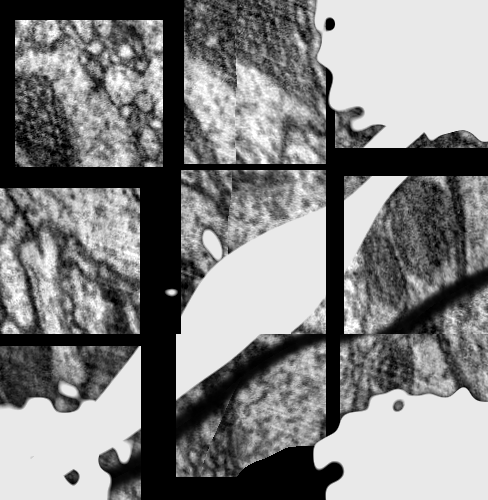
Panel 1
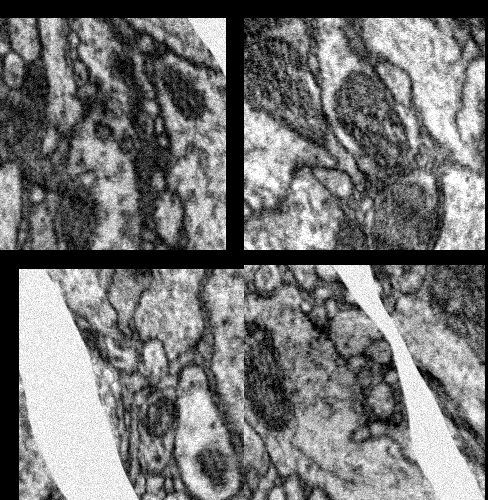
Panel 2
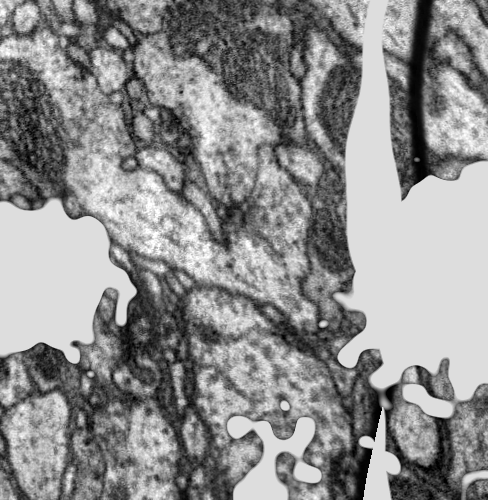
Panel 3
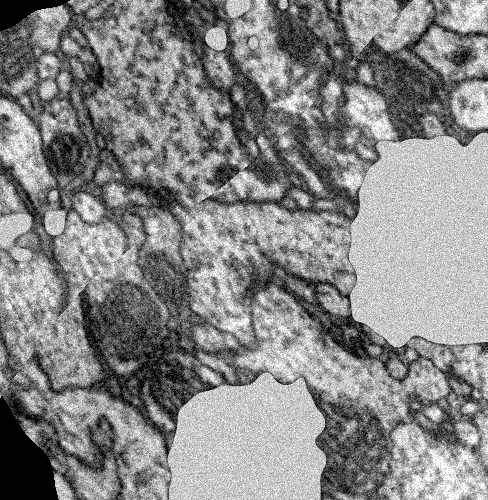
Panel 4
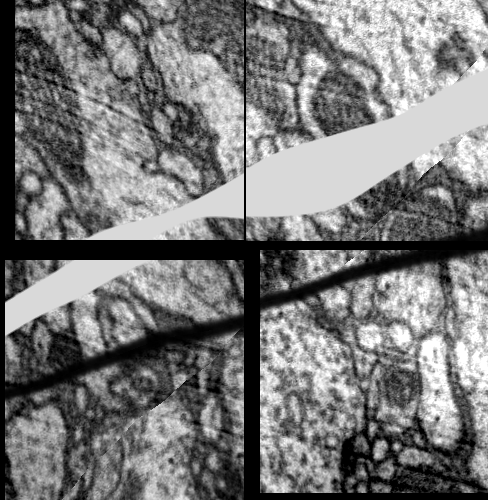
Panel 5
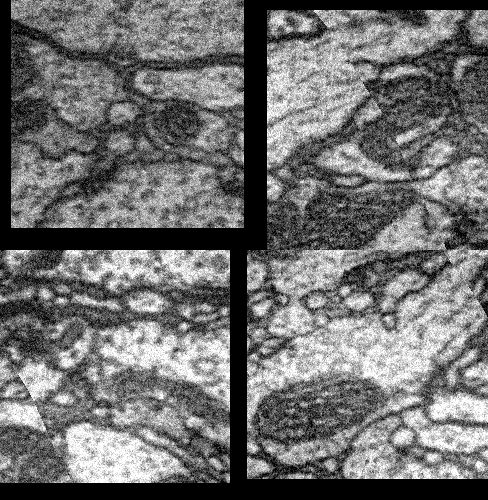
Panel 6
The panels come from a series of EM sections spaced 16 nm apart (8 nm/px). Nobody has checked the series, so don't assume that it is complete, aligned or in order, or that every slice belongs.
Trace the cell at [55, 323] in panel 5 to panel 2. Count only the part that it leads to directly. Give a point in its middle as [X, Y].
[25, 37]

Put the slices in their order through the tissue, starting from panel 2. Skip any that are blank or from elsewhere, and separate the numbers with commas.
2, 1, 4, 6, 3, 5

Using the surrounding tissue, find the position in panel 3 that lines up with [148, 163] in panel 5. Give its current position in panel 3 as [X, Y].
[127, 160]

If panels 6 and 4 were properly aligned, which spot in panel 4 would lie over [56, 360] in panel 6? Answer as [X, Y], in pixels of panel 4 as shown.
[336, 98]

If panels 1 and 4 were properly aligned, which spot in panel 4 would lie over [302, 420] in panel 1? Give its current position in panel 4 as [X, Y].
[122, 65]

